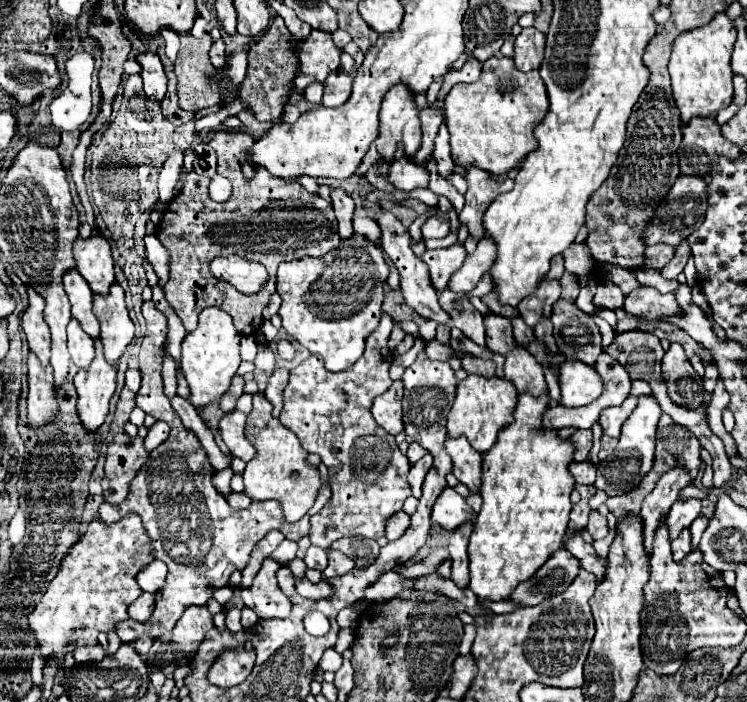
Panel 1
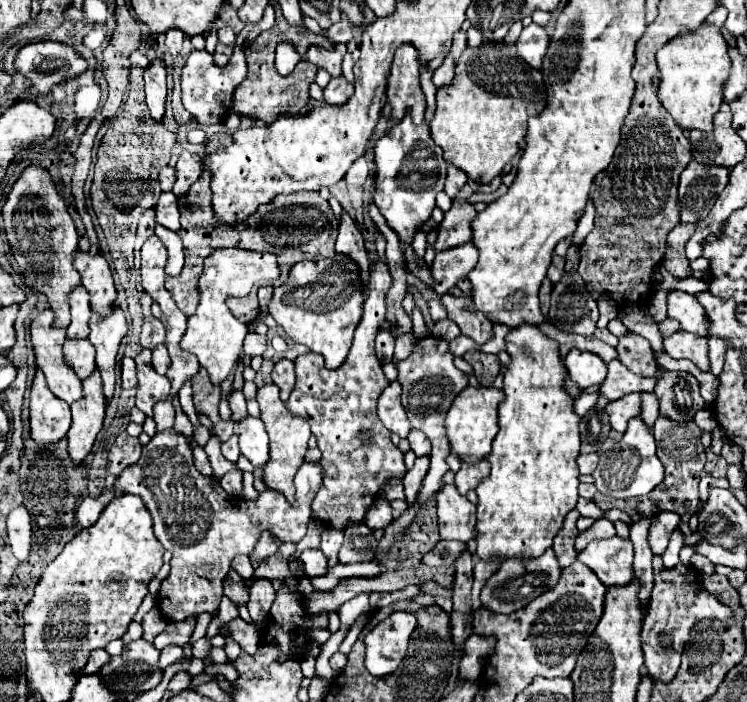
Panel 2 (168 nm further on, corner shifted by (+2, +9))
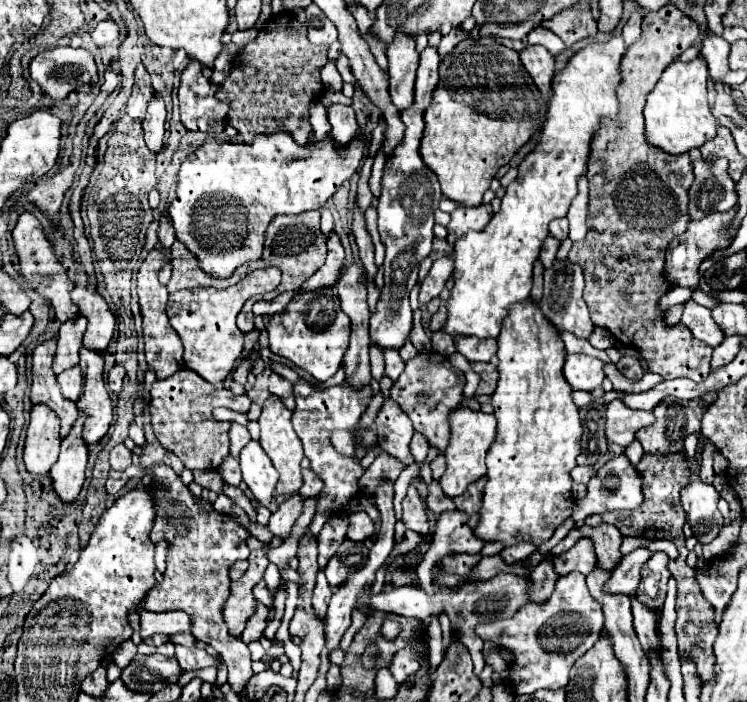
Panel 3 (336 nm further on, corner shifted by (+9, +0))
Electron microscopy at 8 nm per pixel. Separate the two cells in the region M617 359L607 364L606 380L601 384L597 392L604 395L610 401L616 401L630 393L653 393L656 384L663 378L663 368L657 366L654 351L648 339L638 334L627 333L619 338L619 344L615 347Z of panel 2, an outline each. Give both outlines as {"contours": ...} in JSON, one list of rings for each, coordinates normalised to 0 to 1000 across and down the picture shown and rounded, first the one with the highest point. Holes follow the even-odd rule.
{"contours":[[[[839,474],[830,480],[823,499],[829,516],[853,536],[871,537],[884,524],[880,521],[870,487],[854,476]]],[[[822,511],[813,519],[811,541],[799,560],[817,571],[825,571],[843,560],[874,560],[888,533],[888,524],[882,524],[871,537],[853,536],[827,511]]]]}

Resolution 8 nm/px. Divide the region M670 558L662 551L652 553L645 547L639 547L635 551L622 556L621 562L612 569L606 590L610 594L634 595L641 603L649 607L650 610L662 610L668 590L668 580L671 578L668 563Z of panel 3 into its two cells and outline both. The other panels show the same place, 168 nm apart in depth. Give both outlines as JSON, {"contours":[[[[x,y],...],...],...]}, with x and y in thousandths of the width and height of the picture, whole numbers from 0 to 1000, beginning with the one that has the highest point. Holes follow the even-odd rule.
{"contours":[[[[855,779],[850,785],[833,792],[831,801],[819,811],[811,840],[817,846],[849,848],[858,828],[858,812],[865,798],[874,788],[863,779]]],[[[886,785],[874,788],[858,812],[858,828],[851,849],[870,869],[886,869],[898,823],[894,802],[897,795]]]]}

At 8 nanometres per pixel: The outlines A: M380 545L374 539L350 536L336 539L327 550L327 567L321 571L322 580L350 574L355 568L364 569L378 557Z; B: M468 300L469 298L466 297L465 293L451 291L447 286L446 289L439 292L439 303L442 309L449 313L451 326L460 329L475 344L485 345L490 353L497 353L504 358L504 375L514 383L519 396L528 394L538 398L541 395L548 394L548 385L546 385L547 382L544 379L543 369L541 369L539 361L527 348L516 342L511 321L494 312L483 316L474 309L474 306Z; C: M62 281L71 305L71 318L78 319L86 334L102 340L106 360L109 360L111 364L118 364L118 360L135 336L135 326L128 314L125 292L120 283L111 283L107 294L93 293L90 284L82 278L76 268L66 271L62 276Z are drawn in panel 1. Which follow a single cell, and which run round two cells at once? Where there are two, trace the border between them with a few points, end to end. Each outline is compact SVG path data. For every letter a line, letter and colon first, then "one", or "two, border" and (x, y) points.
A: two, border (329, 550), (339, 550), (354, 563), (355, 567)
B: two, border (483, 316), (484, 330), (485, 344)
C: two, border (93, 293), (91, 311), (99, 324), (99, 337)

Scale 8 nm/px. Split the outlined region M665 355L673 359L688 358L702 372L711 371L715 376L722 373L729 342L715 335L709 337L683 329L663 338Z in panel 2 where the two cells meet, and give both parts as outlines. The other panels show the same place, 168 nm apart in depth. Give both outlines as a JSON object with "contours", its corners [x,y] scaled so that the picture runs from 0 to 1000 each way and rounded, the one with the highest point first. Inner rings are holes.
{"contours":[[[[910,469],[888,481],[888,497],[901,511],[921,510],[934,527],[952,528],[948,480]]],[[[949,477],[949,514],[952,519],[952,530],[957,536],[967,531],[971,517],[971,504],[976,499],[976,487],[969,481],[963,481],[957,477]]]]}

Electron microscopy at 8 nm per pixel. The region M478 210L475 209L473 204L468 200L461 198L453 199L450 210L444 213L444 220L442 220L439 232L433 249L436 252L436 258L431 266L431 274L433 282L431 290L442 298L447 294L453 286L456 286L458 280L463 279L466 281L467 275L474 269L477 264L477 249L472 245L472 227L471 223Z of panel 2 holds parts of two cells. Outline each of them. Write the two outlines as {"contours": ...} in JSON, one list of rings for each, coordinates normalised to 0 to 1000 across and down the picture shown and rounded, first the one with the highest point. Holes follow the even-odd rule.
{"contours":[[[[606,283],[602,299],[594,303],[588,330],[580,355],[582,359],[593,359],[609,350],[632,343],[631,318],[640,299],[627,285]]],[[[631,343],[593,359],[584,359],[582,366],[577,379],[580,397],[577,413],[592,425],[606,407],[610,407],[613,399],[624,400],[625,392],[639,376],[640,362]]]]}

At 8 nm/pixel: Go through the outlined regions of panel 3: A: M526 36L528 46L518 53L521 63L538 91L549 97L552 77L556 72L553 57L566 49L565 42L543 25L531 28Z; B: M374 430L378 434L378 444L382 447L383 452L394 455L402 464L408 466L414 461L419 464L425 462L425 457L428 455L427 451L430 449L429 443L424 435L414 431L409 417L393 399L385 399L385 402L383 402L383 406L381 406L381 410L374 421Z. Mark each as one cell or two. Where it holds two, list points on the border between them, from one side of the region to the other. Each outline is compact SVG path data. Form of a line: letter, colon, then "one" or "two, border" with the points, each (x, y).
A: two, border (528, 45), (541, 44), (553, 56)
B: two, border (415, 431), (409, 443), (409, 452), (414, 460)

